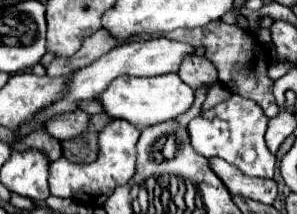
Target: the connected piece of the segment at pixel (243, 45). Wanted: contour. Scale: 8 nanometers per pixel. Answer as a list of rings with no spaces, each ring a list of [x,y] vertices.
[[[214,20],[212,24],[206,24],[204,28],[188,28],[188,30],[174,30],[168,34],[168,38],[186,42],[192,46],[202,46],[206,50],[206,58],[216,66],[220,82],[234,94],[240,94],[244,98],[254,100],[264,108],[266,116],[278,116],[278,104],[272,94],[272,80],[266,76],[266,68],[269,68],[269,56],[267,48],[248,32],[240,30],[238,26],[226,24],[222,20]]]

